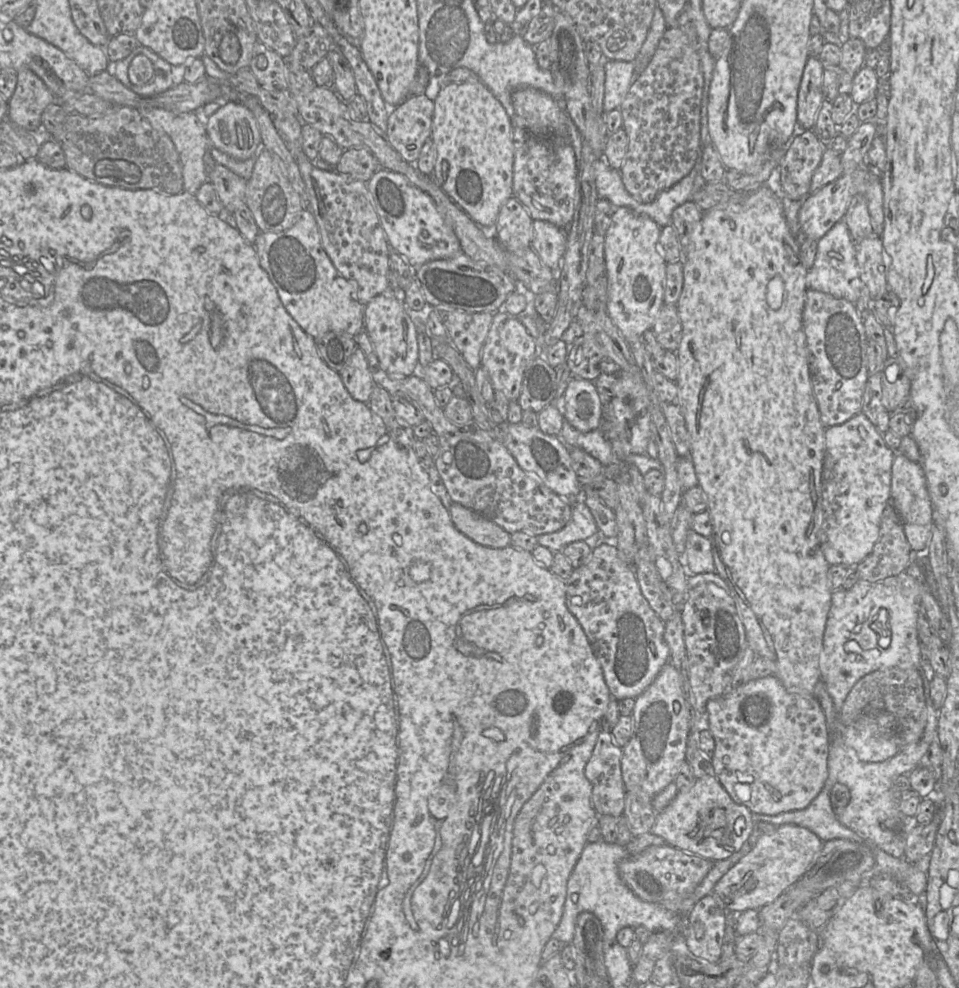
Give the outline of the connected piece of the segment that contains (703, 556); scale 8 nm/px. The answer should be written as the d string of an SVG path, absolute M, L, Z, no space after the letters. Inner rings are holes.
M690 529L686 537L682 560L691 574L715 572L712 538L704 537Z

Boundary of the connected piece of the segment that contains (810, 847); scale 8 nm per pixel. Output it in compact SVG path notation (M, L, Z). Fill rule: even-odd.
M783 824L770 834L763 833L751 851L735 863L716 883L712 894L726 913L759 910L775 901L796 883L812 865L823 842L807 828Z

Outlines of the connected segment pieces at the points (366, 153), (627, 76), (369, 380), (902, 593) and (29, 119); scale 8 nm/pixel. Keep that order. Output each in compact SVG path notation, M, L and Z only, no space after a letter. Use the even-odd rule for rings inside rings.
M365 148L344 149L335 171L367 183L381 167L373 153Z
M608 60L605 63L604 112L619 109L632 85L633 61Z
M357 347L338 373L349 394L357 401L368 403L375 383L363 350Z
M906 571L878 582L860 580L850 589L832 591L831 606L826 621L820 654L821 681L826 685L837 711L840 711L853 686L864 676L887 668L919 669L923 660L917 631L917 620L921 611L921 587ZM886 609L891 628L891 643L887 648L879 645L879 635L871 628L871 622L879 610Z
M31 69L17 70L15 91L8 100L8 118L29 131L42 131L41 115L56 97Z

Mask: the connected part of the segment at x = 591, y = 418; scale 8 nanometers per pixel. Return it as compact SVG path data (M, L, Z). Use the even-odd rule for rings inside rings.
M571 378L564 393L562 415L581 432L599 429L603 422L604 398L592 381Z

